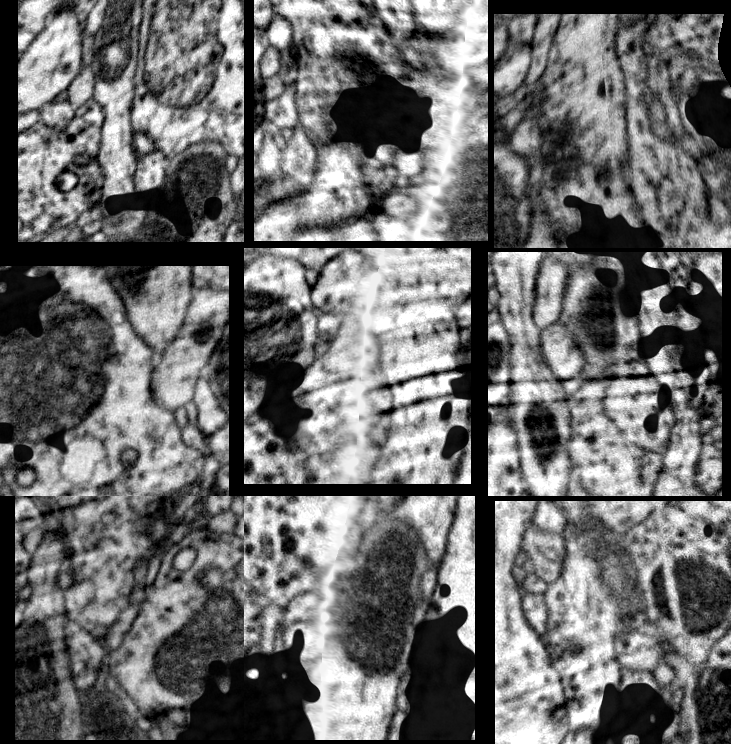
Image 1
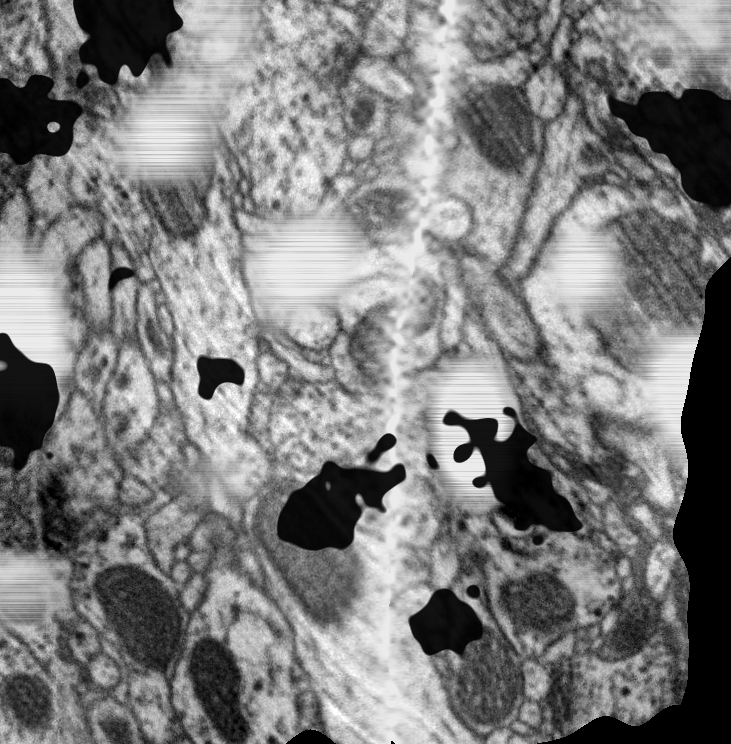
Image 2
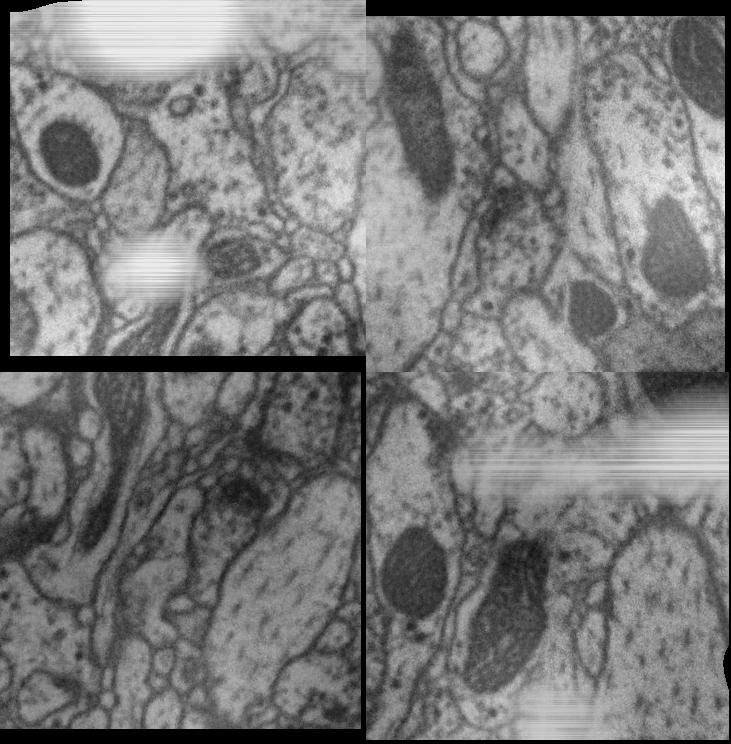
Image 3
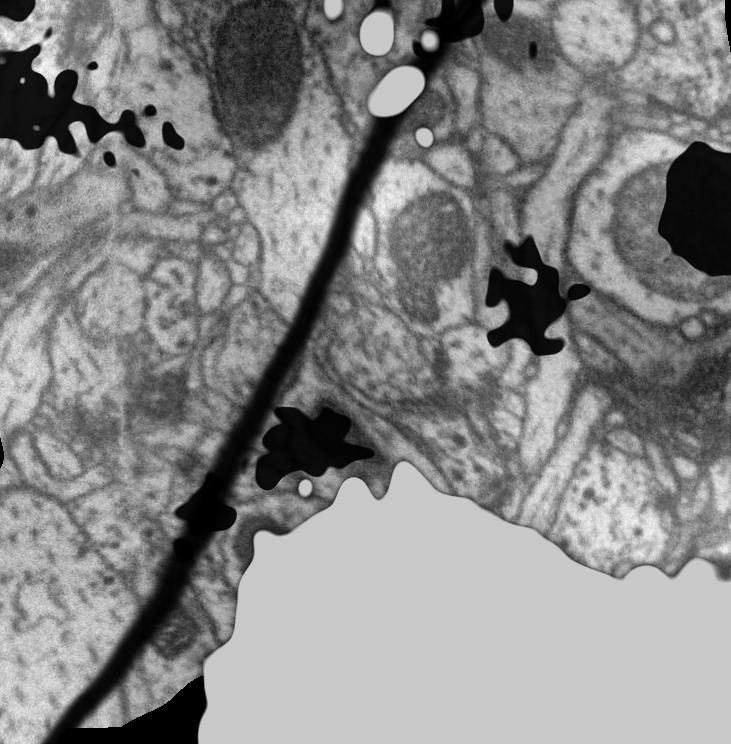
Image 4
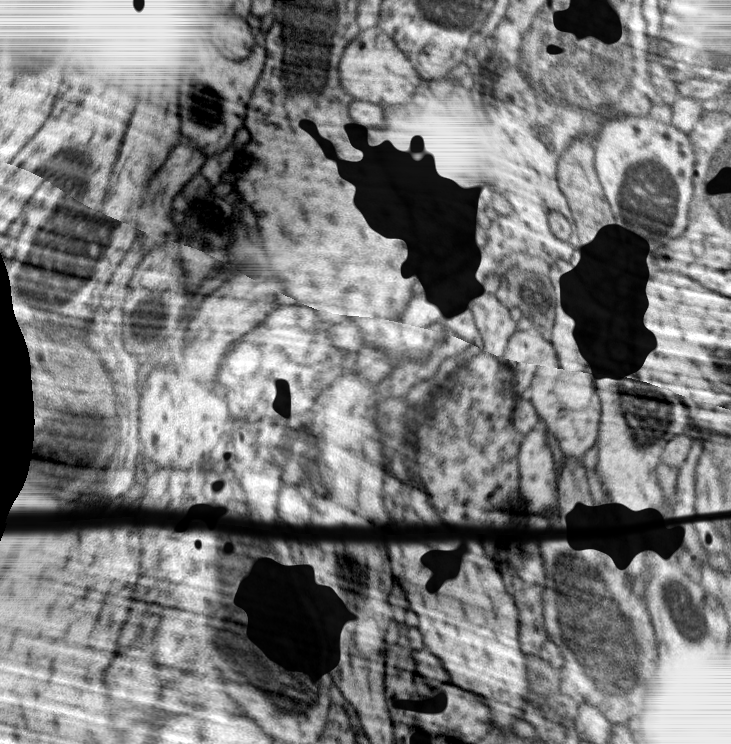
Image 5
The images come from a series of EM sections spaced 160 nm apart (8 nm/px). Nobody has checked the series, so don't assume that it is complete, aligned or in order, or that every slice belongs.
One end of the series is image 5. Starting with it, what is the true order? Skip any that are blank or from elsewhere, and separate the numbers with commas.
5, 3, 4, 2, 1

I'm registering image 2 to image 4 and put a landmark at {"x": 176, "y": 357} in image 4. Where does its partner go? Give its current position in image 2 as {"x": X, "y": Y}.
{"x": 91, "y": 438}

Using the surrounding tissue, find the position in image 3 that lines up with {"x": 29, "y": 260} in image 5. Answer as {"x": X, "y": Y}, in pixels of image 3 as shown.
{"x": 700, "y": 251}

